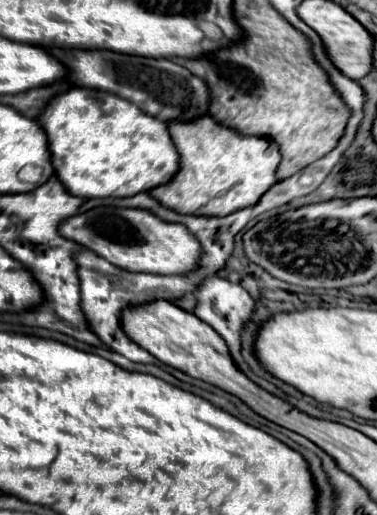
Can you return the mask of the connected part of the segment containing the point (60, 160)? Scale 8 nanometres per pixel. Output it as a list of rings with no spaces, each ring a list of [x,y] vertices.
[[[71,87],[47,105],[39,123],[49,133],[51,163],[57,177],[75,197],[133,197],[173,181],[179,171],[179,153],[167,123],[111,93]]]

